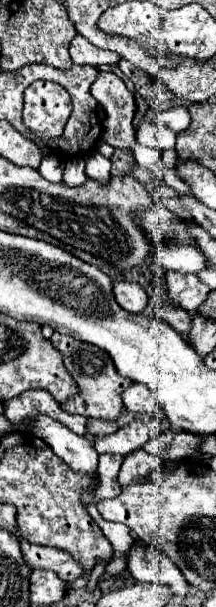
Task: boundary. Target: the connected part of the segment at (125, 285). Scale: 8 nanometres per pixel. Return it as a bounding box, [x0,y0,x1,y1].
[114,282,148,314]

